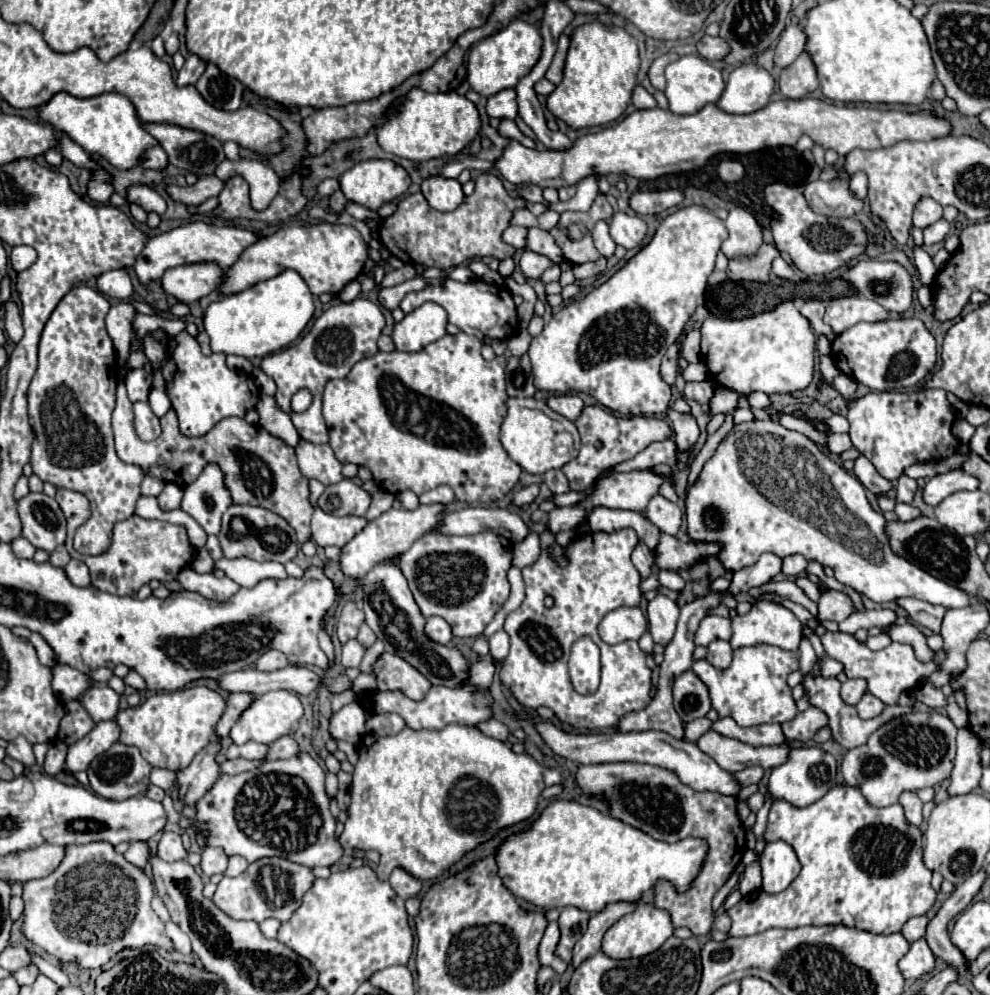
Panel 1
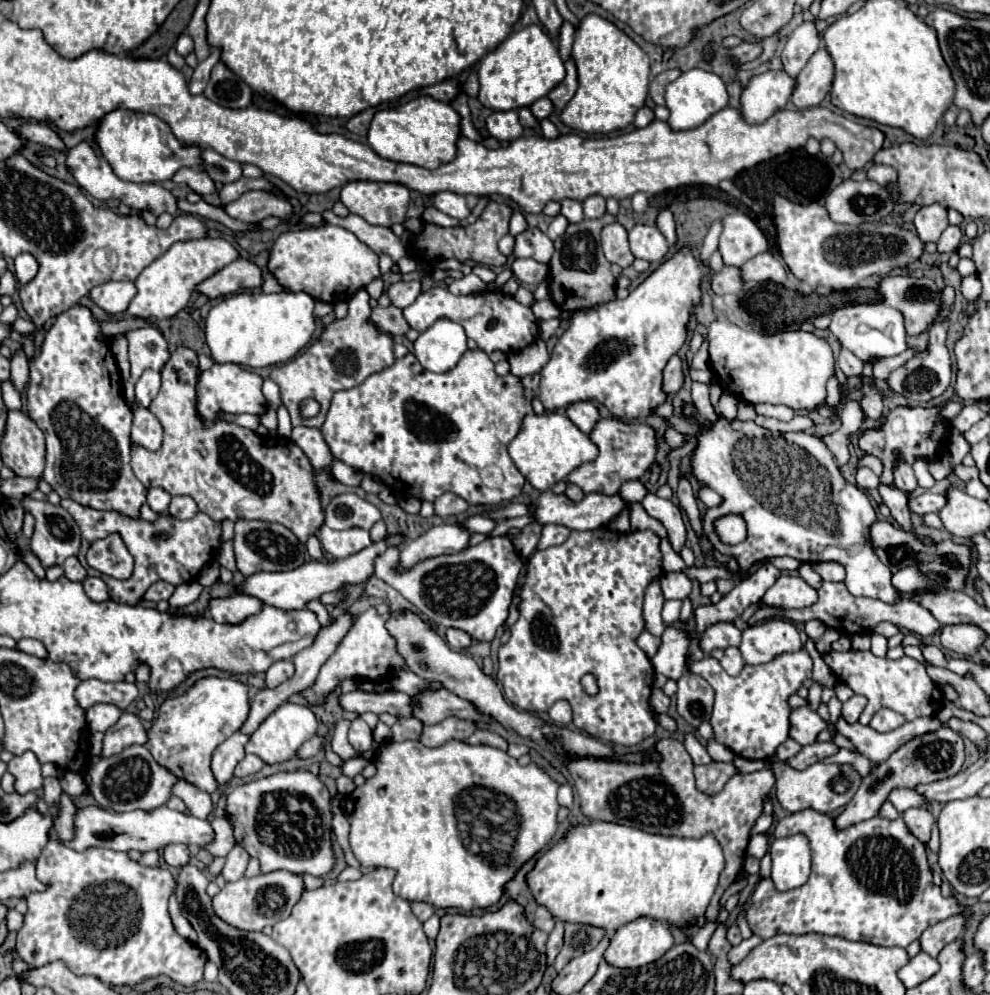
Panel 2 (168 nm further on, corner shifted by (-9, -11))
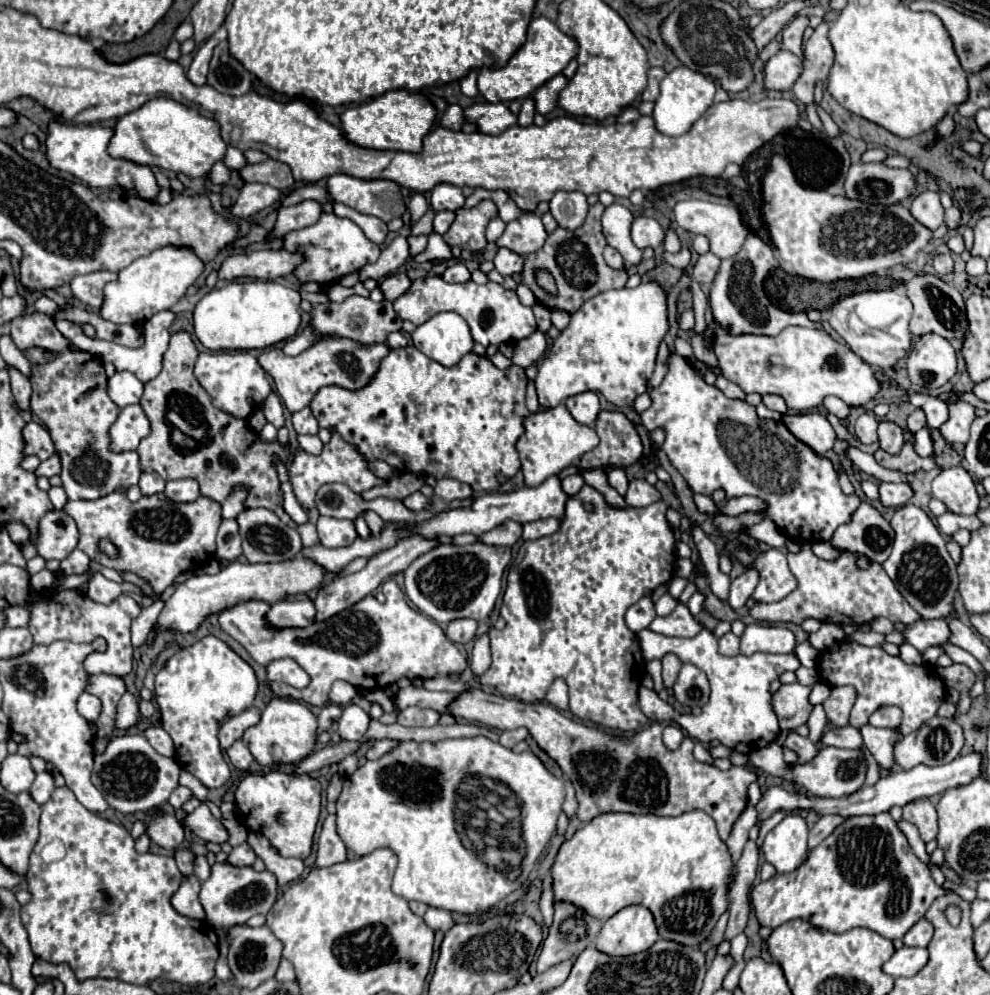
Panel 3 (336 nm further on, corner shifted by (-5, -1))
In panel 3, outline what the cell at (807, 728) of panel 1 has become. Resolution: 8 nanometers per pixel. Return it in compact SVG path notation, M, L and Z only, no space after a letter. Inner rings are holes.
M793 683L793 685L783 685L773 695L773 707L777 711L781 731L793 731L807 723L813 711L813 705L809 703L809 693L811 687Z

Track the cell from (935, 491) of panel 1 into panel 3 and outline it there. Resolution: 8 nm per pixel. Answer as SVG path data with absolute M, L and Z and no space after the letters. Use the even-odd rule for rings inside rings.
M883 483L879 487L881 503L887 507L903 507L913 497L913 489L909 483Z

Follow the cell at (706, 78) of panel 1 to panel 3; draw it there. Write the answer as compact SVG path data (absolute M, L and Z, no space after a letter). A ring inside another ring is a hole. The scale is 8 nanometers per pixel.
M677 67L667 77L661 81L661 93L659 99L655 101L655 127L663 135L683 135L689 131L689 127L713 105L715 97L715 81L711 75L703 75L701 71L691 71L689 67Z

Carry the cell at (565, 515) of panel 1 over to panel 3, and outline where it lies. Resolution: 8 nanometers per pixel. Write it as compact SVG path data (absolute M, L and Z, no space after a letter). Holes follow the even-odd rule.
M549 517L549 519L539 519L533 523L525 523L523 525L523 539L539 539L539 537L547 537L553 535L559 529L559 521Z

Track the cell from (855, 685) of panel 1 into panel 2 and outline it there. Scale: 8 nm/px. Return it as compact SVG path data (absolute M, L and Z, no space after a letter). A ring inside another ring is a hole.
M853 695L849 701L843 703L843 709L841 709L841 717L847 721L847 723L857 723L861 711L865 709L867 705L867 699L863 695Z

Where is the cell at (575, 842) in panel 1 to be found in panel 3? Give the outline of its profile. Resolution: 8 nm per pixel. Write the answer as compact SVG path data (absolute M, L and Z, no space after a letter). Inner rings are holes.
M691 811L679 817L601 813L577 829L571 839L561 843L551 865L555 901L575 903L601 921L607 921L623 907L643 905L655 915L655 923L663 939L695 947L711 935L717 919L727 909L727 885L731 871L731 857L717 835L715 821L703 811Z

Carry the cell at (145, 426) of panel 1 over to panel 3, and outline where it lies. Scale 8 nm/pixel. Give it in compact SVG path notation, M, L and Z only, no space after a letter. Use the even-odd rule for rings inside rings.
M127 405L121 409L117 421L109 429L113 451L133 451L139 441L151 433L151 423L141 405Z

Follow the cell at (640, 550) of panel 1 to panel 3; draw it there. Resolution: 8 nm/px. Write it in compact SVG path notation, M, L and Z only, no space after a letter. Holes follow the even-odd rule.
M645 595L643 599L639 599L635 605L631 605L631 607L627 609L625 621L627 621L627 627L629 627L633 633L639 633L641 629L649 627L655 617L657 617L657 613L655 613L655 603L653 603L651 595Z

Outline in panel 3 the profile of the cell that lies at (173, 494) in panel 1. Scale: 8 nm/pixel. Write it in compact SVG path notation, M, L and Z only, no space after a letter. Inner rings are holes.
M177 479L177 481L167 481L165 495L173 503L191 503L201 493L199 493L199 485L195 479Z

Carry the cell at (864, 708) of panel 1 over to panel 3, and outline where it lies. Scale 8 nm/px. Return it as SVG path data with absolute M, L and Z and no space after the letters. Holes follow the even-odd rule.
M879 707L871 717L869 723L873 727L889 727L889 729L897 729L901 725L901 711L899 707Z

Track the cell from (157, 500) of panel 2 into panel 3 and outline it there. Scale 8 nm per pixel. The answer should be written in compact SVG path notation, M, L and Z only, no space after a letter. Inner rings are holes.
M143 473L139 479L139 487L143 495L155 495L155 493L163 493L165 481L155 473Z

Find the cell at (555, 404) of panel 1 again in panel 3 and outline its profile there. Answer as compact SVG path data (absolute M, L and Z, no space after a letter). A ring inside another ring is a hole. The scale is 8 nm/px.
M585 391L579 395L573 395L565 401L569 413L575 417L575 421L583 425L593 425L599 415L599 397L593 391Z

